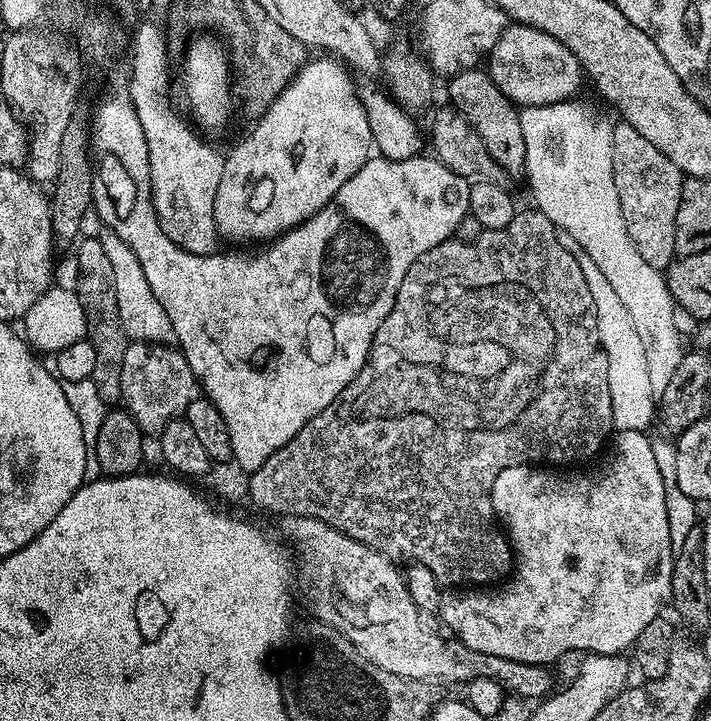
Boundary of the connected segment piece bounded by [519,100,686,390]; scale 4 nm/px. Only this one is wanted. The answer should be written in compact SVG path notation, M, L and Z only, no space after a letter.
M578 100L526 107L519 113L526 145L524 176L535 202L533 205L539 212L546 214L546 218L550 218L556 229L570 233L574 242L578 242L578 246L582 246L582 250L594 258L594 263L598 265L598 270L602 270L611 288L618 290L618 298L622 298L622 306L626 306L630 322L634 322L634 330L638 330L638 338L642 339L650 386L653 390L664 388L666 382L670 382L674 370L678 370L678 362L682 362L686 346L680 342L680 332L676 329L678 309L668 289L665 273L650 266L646 258L638 254L638 246L630 242L630 234L622 218L622 206L618 202L614 183L613 123L592 114Z

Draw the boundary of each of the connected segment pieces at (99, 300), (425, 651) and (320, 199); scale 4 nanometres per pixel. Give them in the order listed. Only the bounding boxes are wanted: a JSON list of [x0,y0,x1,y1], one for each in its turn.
[[74,238,130,406],[283,516,553,701],[214,59,373,246]]

